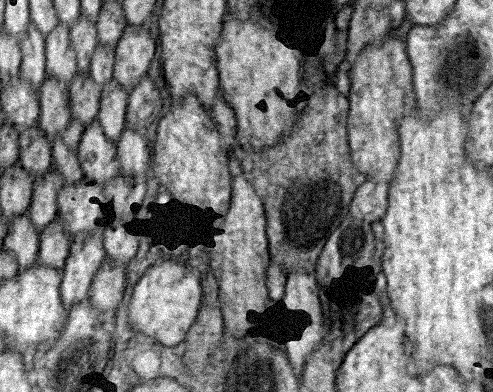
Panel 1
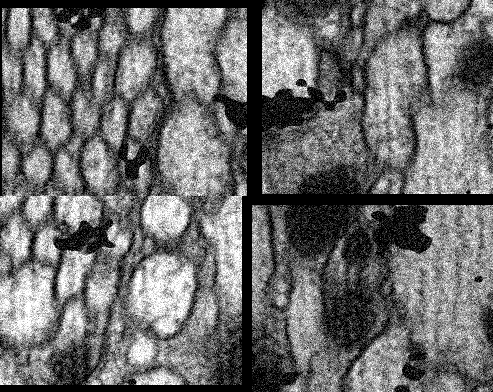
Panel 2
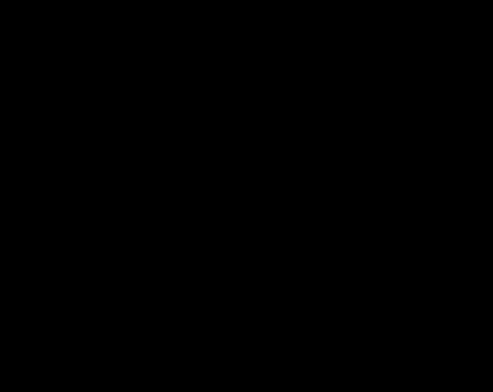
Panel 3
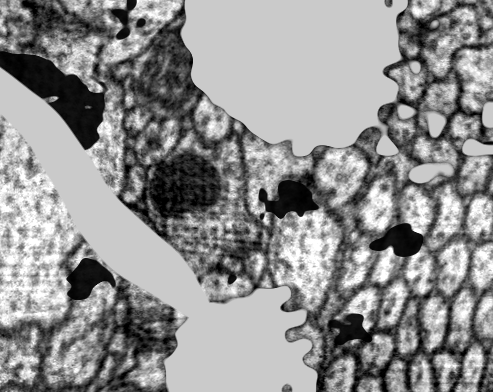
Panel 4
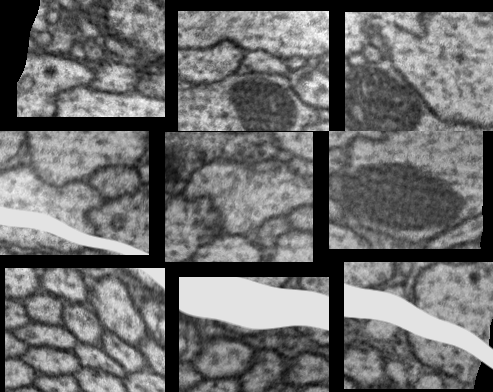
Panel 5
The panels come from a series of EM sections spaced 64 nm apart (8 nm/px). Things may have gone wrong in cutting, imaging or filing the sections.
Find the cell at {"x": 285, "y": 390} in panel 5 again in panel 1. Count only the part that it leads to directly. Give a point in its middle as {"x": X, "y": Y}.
{"x": 84, "y": 209}

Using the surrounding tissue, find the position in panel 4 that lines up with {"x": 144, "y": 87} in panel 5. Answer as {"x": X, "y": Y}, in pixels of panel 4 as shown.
{"x": 161, "y": 334}

